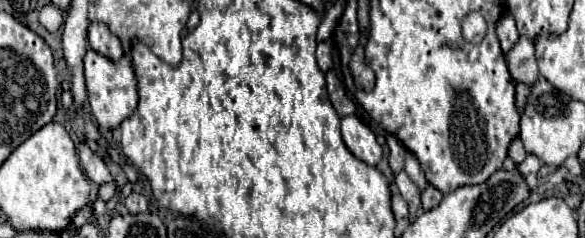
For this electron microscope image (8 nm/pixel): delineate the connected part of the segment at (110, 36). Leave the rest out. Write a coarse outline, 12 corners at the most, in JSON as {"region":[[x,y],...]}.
{"region":[[99,21],[87,29],[91,49],[117,61],[123,45]]}

